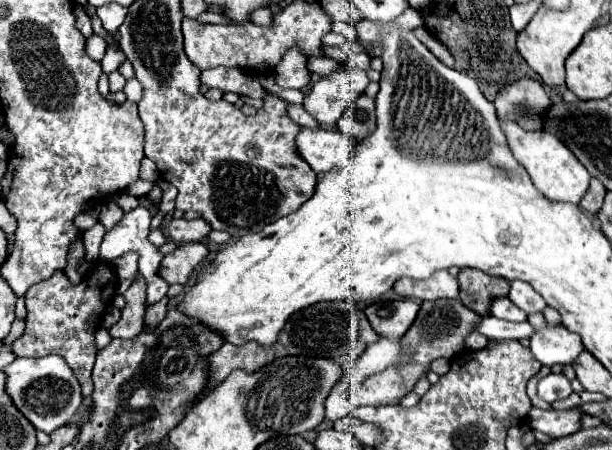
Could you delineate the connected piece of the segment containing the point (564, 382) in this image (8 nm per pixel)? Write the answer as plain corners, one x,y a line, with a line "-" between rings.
550,373
537,384
539,396
549,404
569,397
573,390
571,382
563,373

